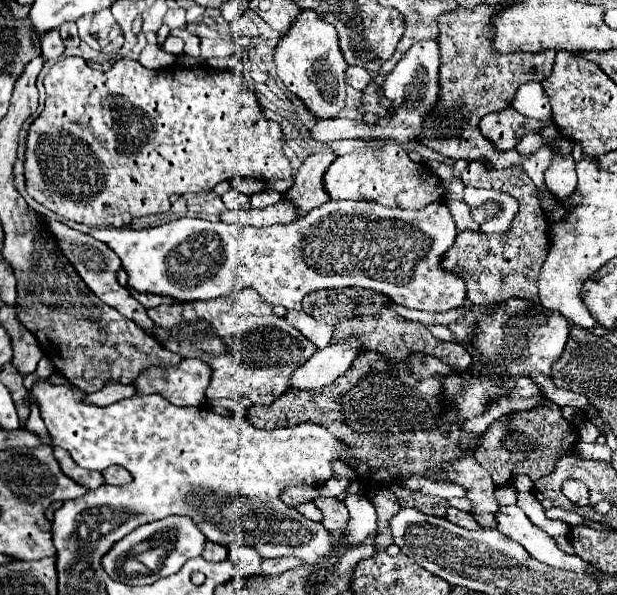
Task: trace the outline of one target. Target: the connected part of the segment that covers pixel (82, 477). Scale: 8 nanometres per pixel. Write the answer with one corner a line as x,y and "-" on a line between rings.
55,447
53,451
55,451
55,459
57,459
61,471
63,471
67,477
75,479
77,483
83,483
83,485
89,487
89,489
97,489
97,487
101,487
101,485
105,483
105,479
103,479
103,475
101,475
99,471
89,471
89,469
83,469
83,467
79,467
79,465
75,465
73,459
71,459
71,455
69,455
65,449

